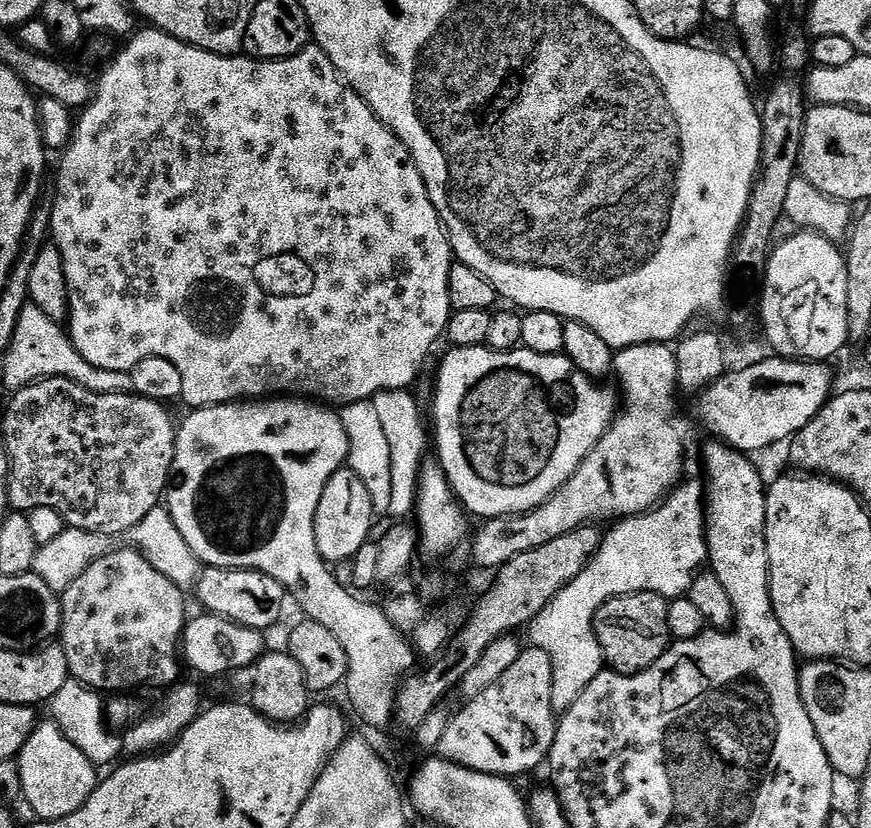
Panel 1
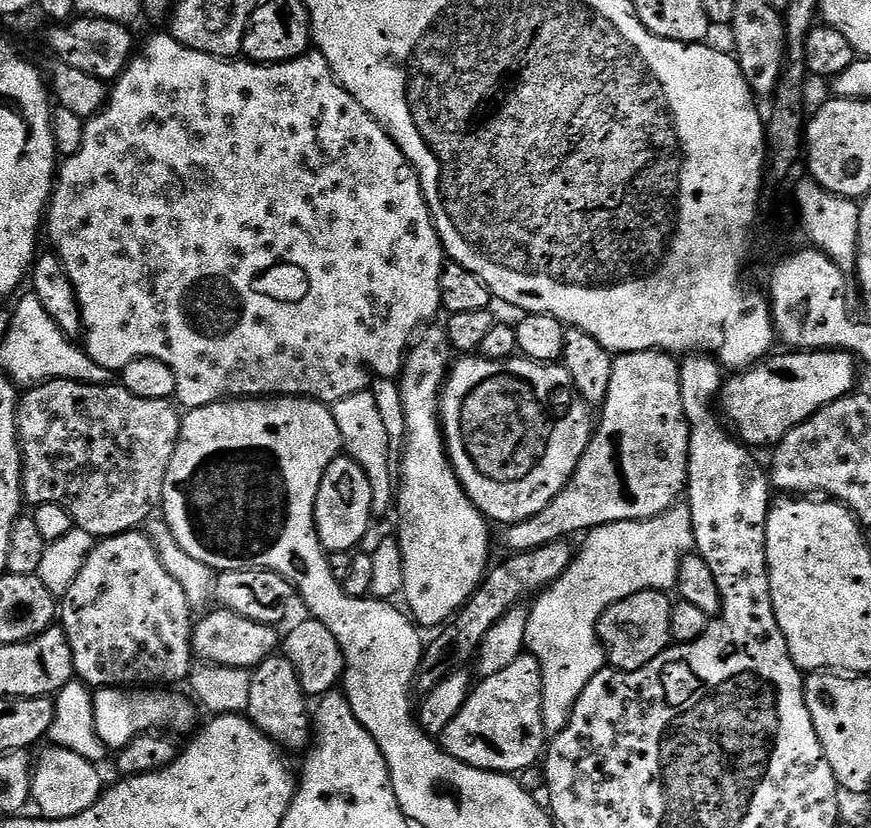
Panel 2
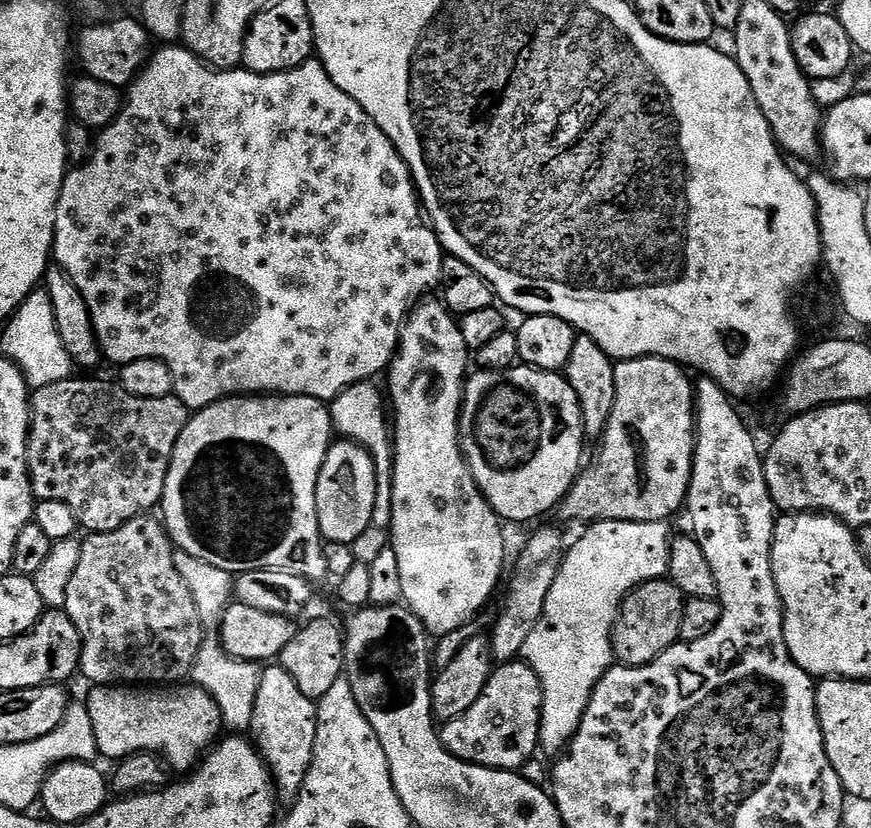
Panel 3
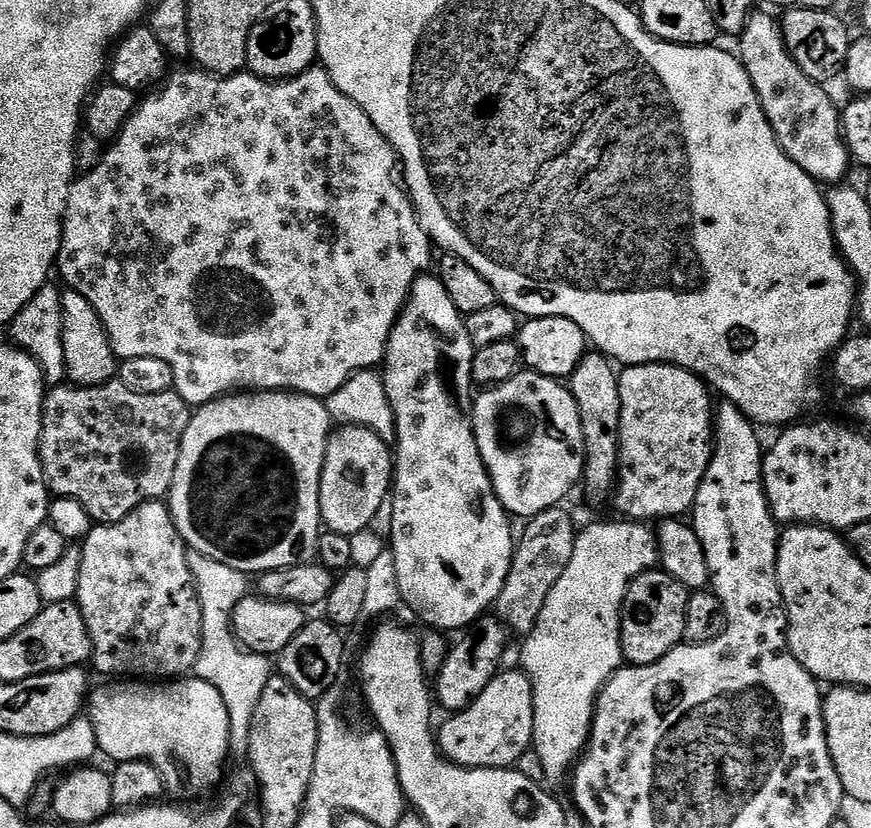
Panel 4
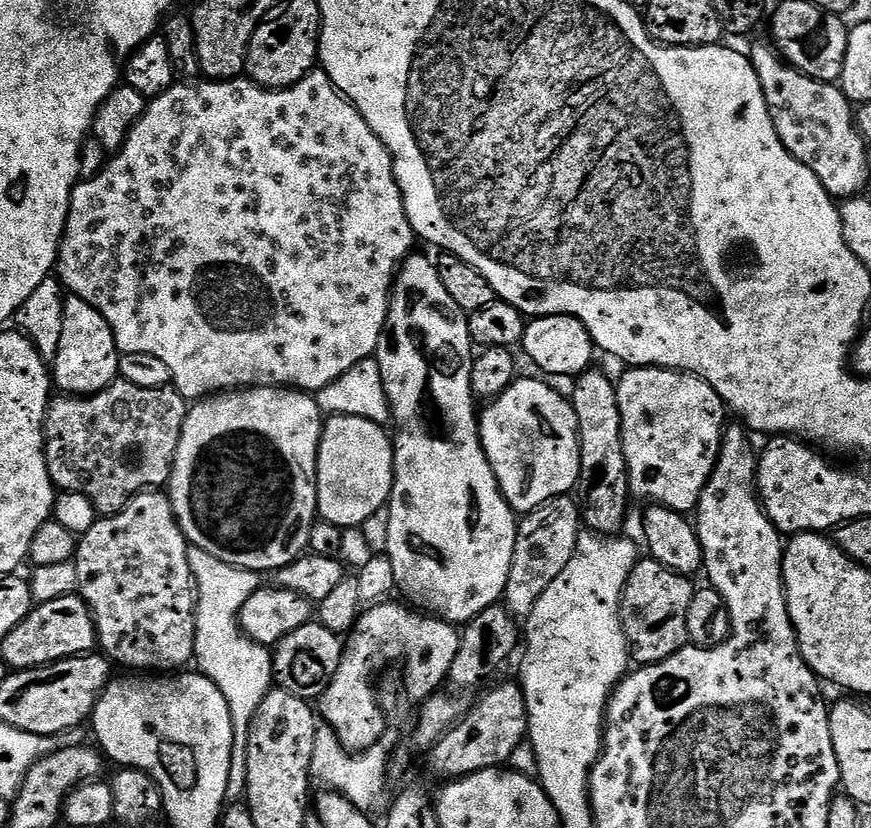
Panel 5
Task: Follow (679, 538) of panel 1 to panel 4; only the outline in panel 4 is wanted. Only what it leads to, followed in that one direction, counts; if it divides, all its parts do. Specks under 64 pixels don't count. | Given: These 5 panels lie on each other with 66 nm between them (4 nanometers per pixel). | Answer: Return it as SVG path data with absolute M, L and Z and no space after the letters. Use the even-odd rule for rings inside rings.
M640 522L620 523L624 524L592 524L577 531L570 563L566 570L562 570L562 578L554 582L554 590L550 590L550 598L546 598L535 626L521 643L524 645L520 648L519 667L530 678L534 690L531 750L542 760L545 781L548 782L560 780L564 775L565 779L587 748L588 736L592 732L592 715L596 713L596 699L624 660L620 645L620 607L624 604L628 582L634 576L655 569L658 564L653 529Z

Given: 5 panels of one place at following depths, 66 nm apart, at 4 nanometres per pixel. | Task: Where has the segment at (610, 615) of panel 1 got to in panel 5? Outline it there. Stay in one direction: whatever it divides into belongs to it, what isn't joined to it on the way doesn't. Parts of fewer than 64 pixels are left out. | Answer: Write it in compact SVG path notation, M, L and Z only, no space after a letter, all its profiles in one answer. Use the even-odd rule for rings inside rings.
M637 559L620 595L620 621L624 627L624 637L628 639L631 659L637 665L662 662L688 644L686 613L690 610L690 598L694 591L692 583L689 577L666 570L666 566L657 560Z

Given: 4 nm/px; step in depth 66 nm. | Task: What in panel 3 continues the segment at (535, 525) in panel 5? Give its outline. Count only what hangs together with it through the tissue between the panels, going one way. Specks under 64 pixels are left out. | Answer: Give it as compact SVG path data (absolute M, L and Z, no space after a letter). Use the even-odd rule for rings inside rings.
M540 528L525 542L516 560L516 573L508 584L504 605L496 616L496 625L490 631L492 655L497 661L511 662L523 653L526 638L530 638L534 626L538 626L538 618L542 618L546 594L550 594L550 586L554 586L565 551L566 540L564 544L564 536L556 528Z

